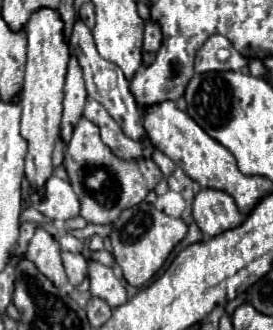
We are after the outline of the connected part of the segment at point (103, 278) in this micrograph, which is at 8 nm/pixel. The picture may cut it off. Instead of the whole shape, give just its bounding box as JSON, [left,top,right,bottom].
[89,262,127,308]

